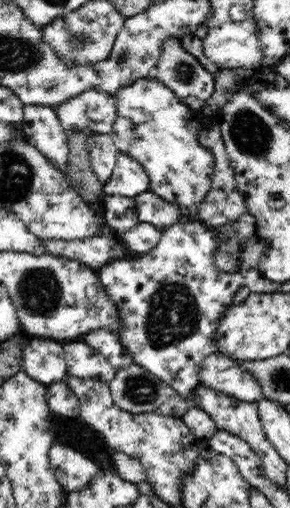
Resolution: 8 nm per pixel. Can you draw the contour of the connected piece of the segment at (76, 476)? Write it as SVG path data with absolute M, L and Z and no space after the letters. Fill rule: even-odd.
M57 442L51 446L48 459L65 492L82 490L99 472L99 466L91 456Z

